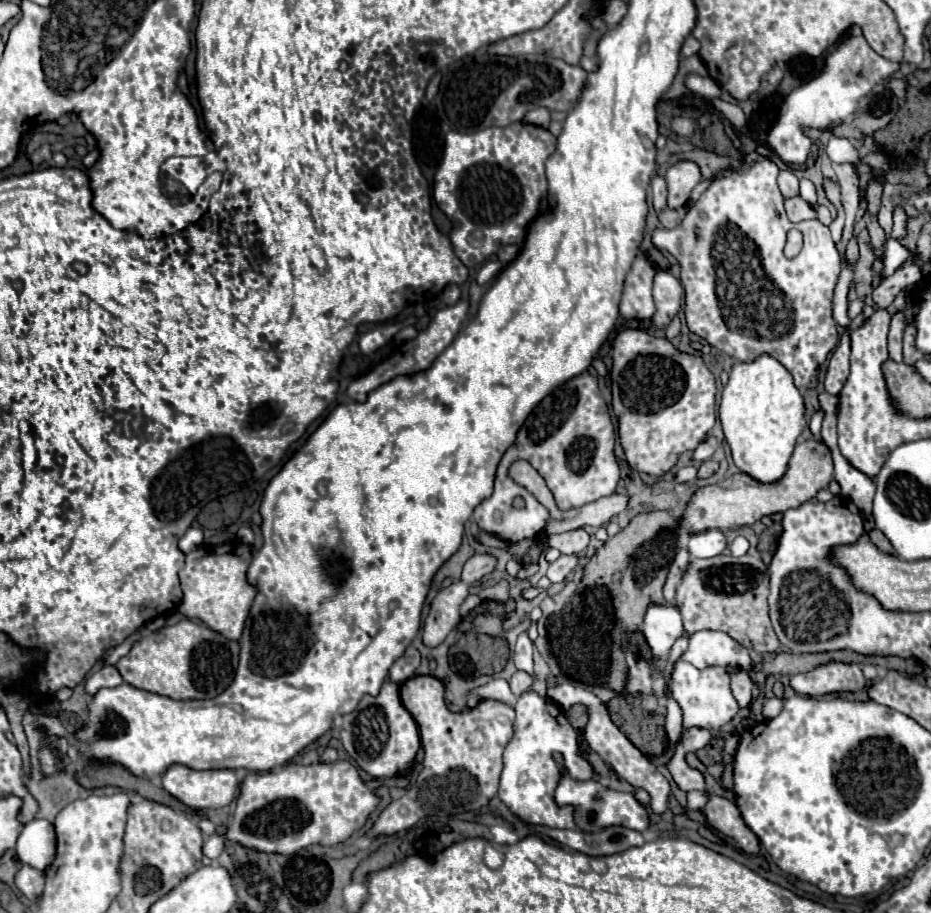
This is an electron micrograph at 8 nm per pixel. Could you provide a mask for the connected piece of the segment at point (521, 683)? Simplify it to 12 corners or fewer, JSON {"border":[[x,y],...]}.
{"border":[[516,672],[510,678],[514,696],[524,694],[532,686],[532,676]]}

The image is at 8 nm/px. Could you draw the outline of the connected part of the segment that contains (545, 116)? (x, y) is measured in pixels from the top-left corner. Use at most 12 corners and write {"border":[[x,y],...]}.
{"border":[[546,108],[530,110],[526,122],[546,128],[550,112]]}

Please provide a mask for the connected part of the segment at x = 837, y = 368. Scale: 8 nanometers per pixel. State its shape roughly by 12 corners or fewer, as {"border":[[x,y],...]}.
{"border":[[860,314],[840,336],[825,374],[828,394],[838,394],[850,372],[850,334]]}

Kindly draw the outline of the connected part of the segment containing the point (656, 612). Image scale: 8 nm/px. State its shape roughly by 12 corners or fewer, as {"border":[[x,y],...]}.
{"border":[[650,604],[642,634],[652,654],[668,660],[684,634],[672,606]]}

